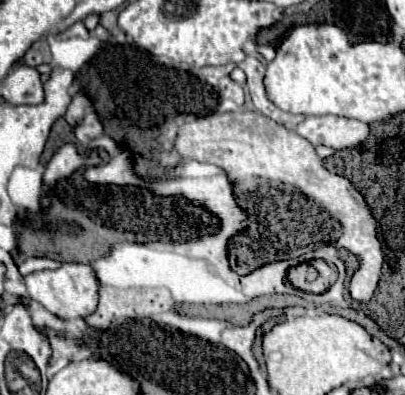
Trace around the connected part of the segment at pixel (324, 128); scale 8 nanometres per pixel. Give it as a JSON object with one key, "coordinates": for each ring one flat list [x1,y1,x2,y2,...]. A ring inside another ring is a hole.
{"coordinates":[[309,116,297,126,297,134,309,142,325,144,337,150,365,142,369,132,369,124,339,116]]}

